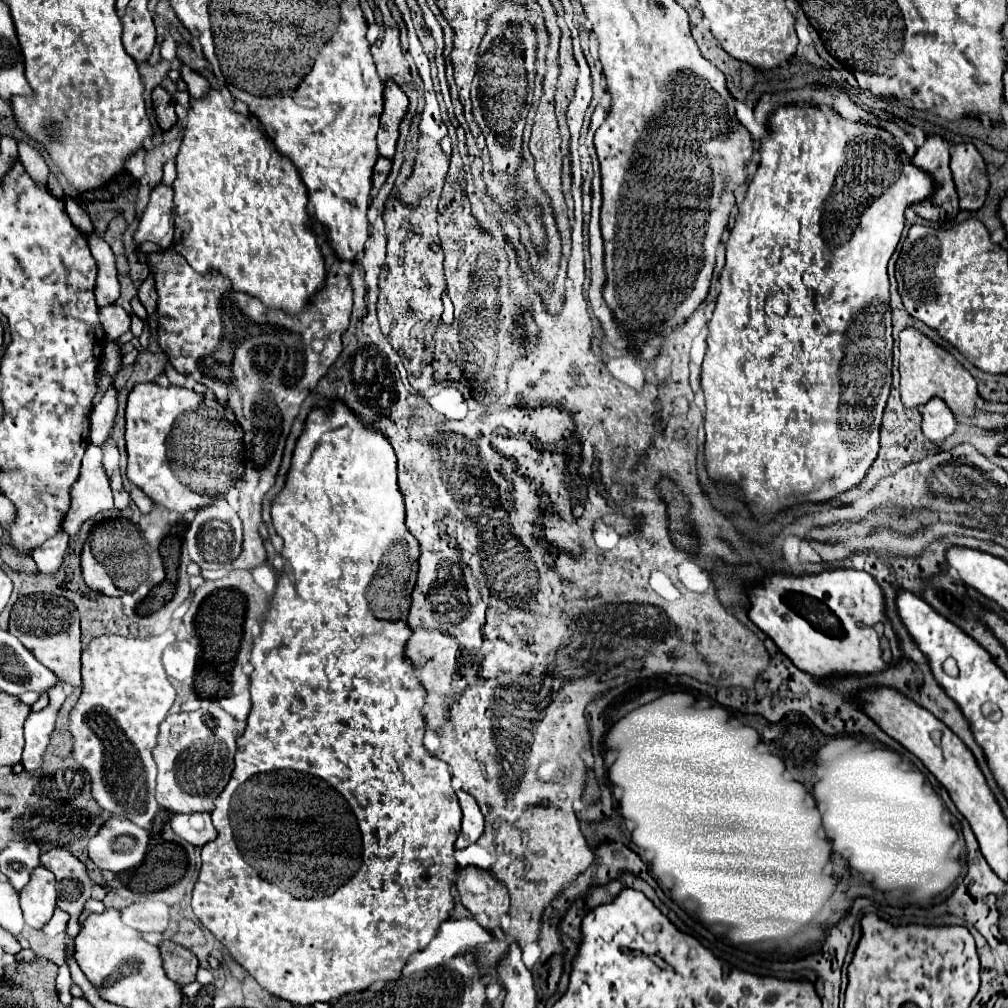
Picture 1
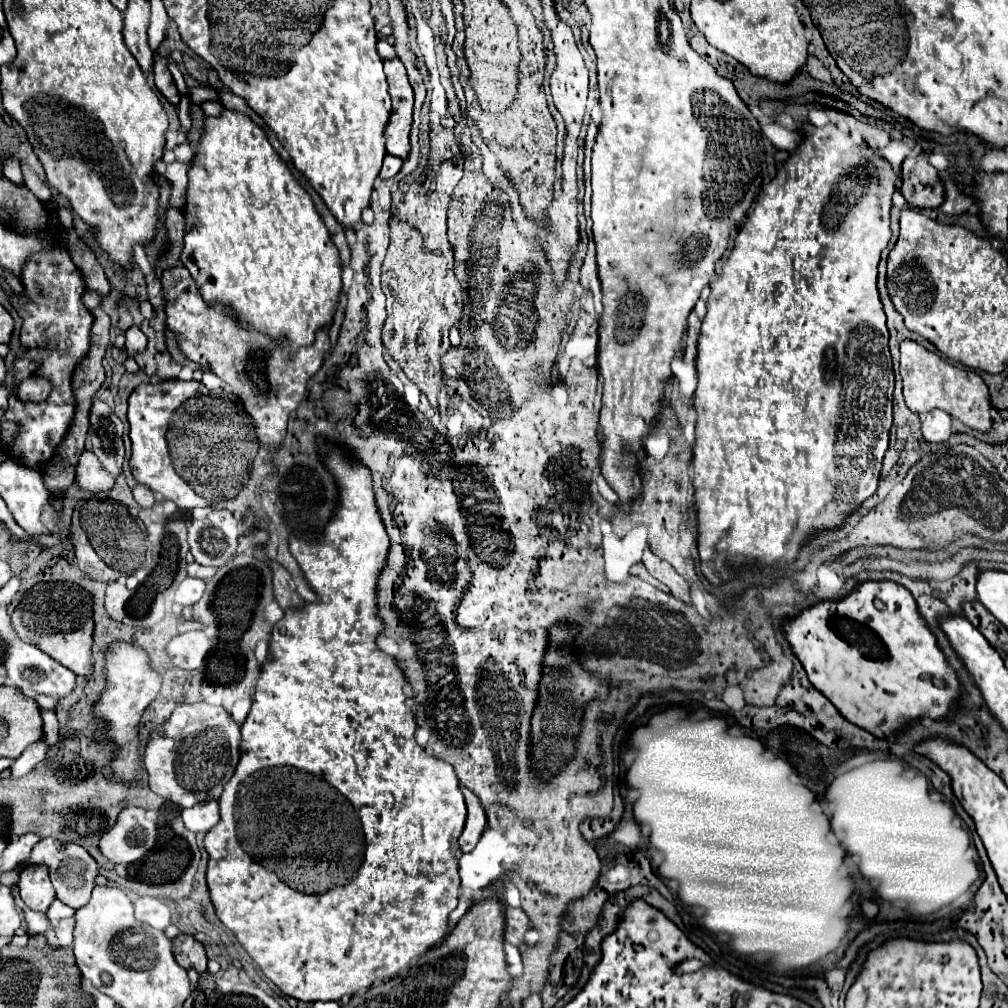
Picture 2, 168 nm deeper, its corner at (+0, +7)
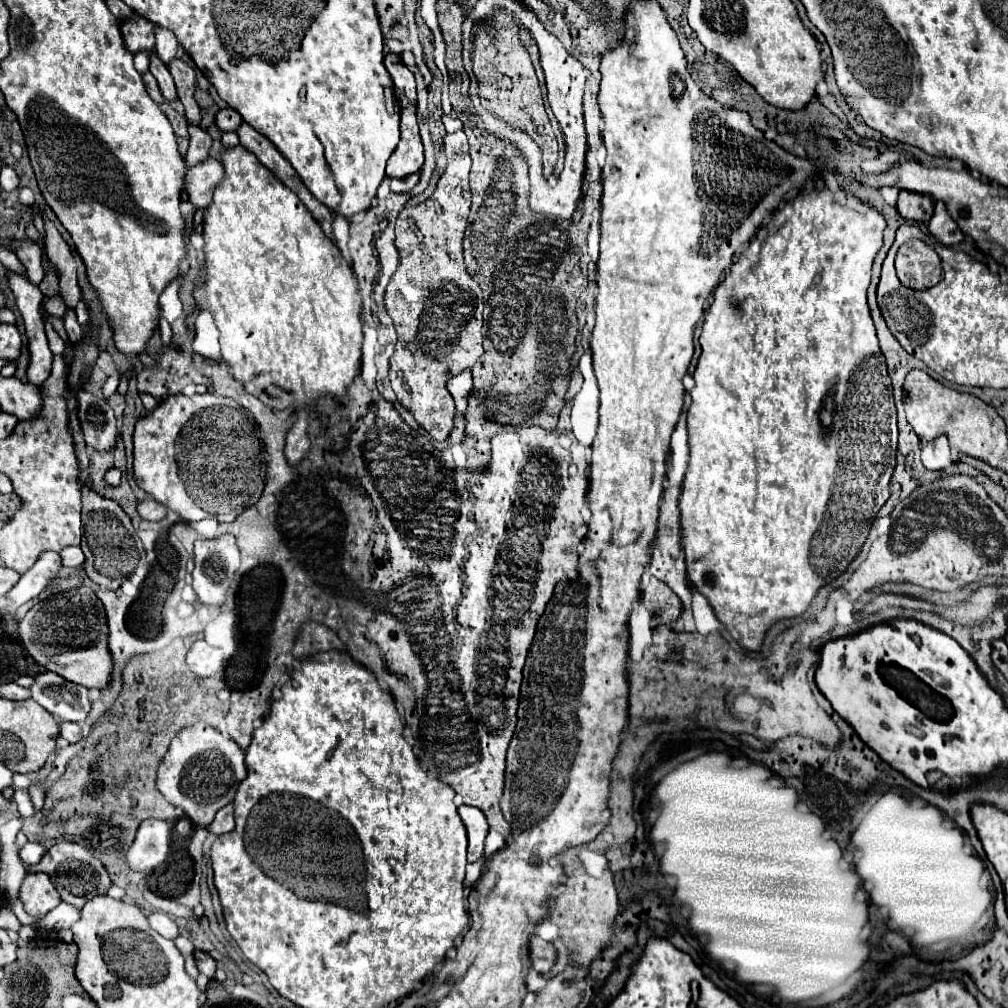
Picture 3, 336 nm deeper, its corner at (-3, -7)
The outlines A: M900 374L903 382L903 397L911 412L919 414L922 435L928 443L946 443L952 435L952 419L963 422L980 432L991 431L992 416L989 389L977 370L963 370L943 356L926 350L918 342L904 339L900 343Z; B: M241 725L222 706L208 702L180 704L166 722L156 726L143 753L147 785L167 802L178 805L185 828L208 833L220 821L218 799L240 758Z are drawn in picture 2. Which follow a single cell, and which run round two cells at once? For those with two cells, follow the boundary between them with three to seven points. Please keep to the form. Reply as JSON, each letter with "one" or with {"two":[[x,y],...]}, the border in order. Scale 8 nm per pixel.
{"A":{"two":[[920,416],[931,409],[939,408],[953,417]]},"B":{"two":[[217,801],[215,799],[199,801],[191,806],[180,809]]}}

